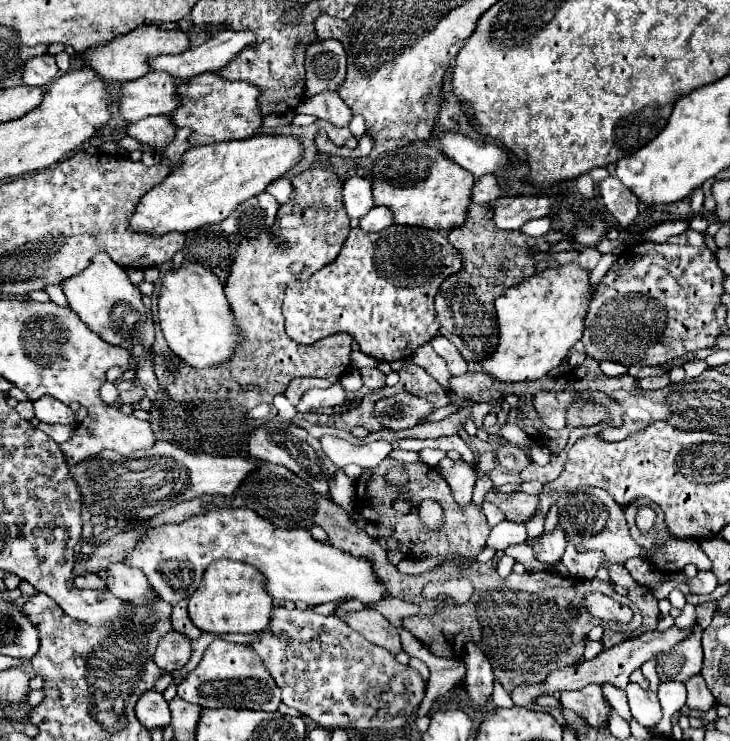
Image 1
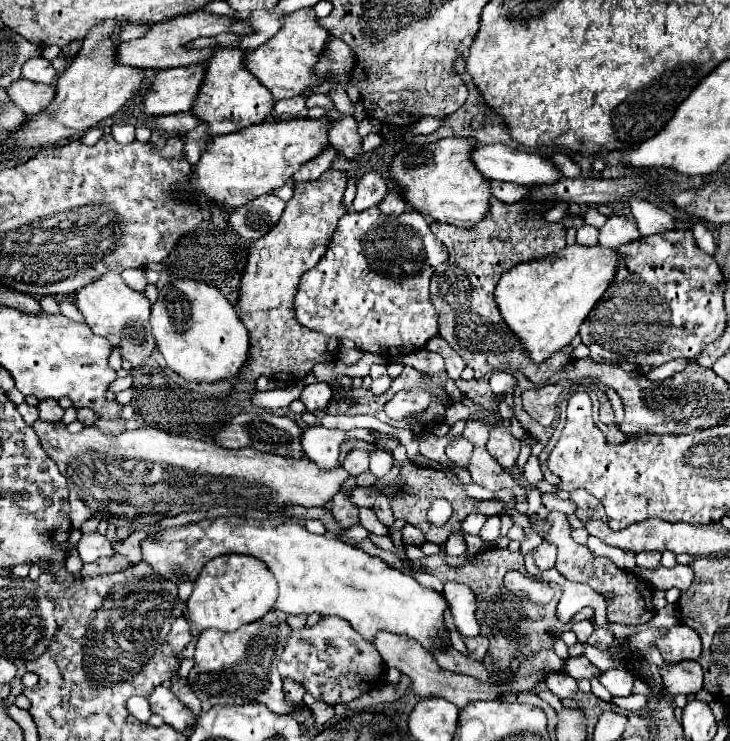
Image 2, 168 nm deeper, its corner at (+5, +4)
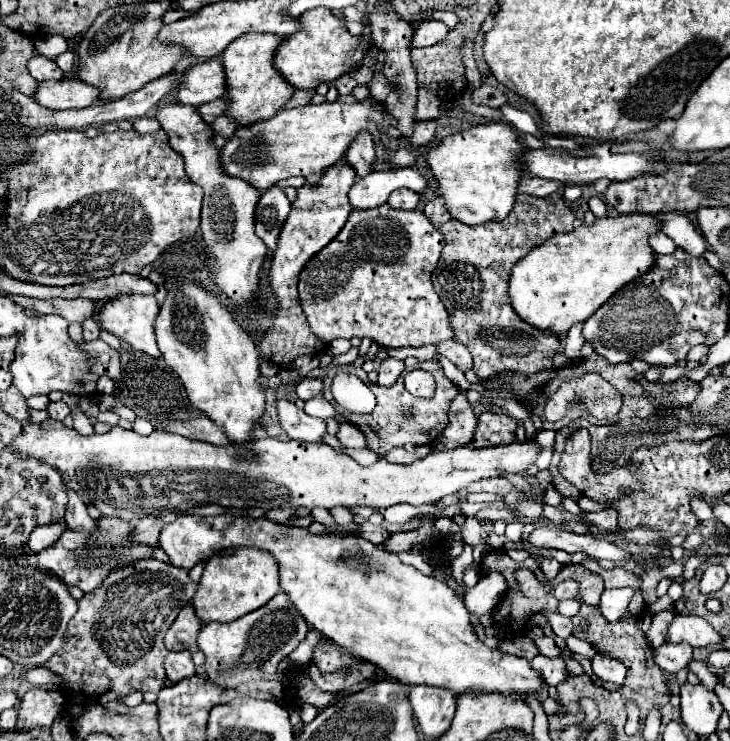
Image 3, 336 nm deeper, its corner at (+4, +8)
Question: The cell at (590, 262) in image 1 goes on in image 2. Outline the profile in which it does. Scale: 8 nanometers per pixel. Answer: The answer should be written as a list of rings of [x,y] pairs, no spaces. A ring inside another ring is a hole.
[[[580,226],[578,228],[578,234],[576,234],[576,242],[580,246],[596,246],[598,244],[598,230],[594,226]]]

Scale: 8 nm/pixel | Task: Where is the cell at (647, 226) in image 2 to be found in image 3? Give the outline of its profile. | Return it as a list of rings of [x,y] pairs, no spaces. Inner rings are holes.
[[[667,212],[667,214],[659,214],[659,220],[661,220],[659,230],[663,234],[667,234],[679,248],[683,248],[693,258],[705,256],[707,242],[695,230],[695,226],[689,222],[689,218],[675,214],[675,212]]]

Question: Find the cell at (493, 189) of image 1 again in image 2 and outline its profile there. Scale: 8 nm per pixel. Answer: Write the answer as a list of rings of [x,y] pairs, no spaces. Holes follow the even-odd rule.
[[[492,180],[490,182],[490,192],[492,192],[494,198],[512,204],[512,202],[520,202],[522,196],[526,196],[526,186],[518,186],[518,184],[512,184],[512,182]]]

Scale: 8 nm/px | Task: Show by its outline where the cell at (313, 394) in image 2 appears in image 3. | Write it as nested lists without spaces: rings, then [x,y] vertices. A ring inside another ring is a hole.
[[[303,378],[303,380],[297,384],[295,392],[297,392],[297,396],[299,396],[301,400],[309,400],[309,398],[313,398],[315,394],[321,394],[321,388],[323,388],[323,380],[321,380],[321,378]]]

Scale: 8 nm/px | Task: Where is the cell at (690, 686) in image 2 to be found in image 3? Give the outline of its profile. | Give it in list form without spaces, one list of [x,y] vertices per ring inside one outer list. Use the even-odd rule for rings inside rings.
[[[661,644],[655,648],[655,664],[665,672],[675,674],[689,664],[691,654],[693,648],[689,644]]]

